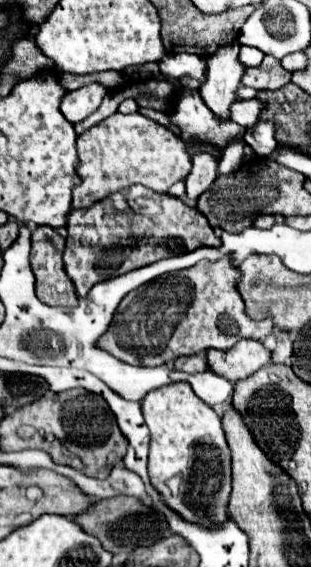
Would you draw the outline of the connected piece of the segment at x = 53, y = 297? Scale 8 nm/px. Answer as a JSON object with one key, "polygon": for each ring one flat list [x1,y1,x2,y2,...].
{"polygon":[[42,225,32,231,30,263,36,275,36,295,46,305,76,307,78,295,62,263,64,249,66,239,56,229]]}

